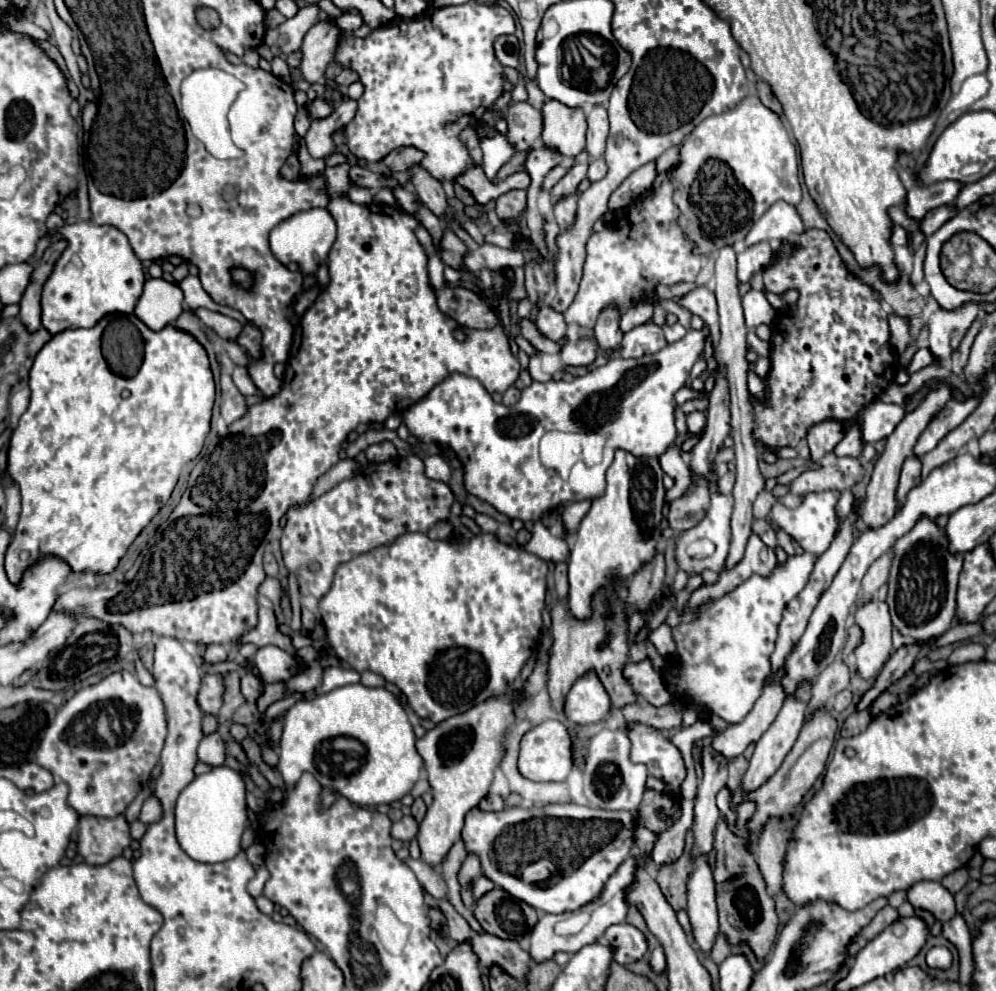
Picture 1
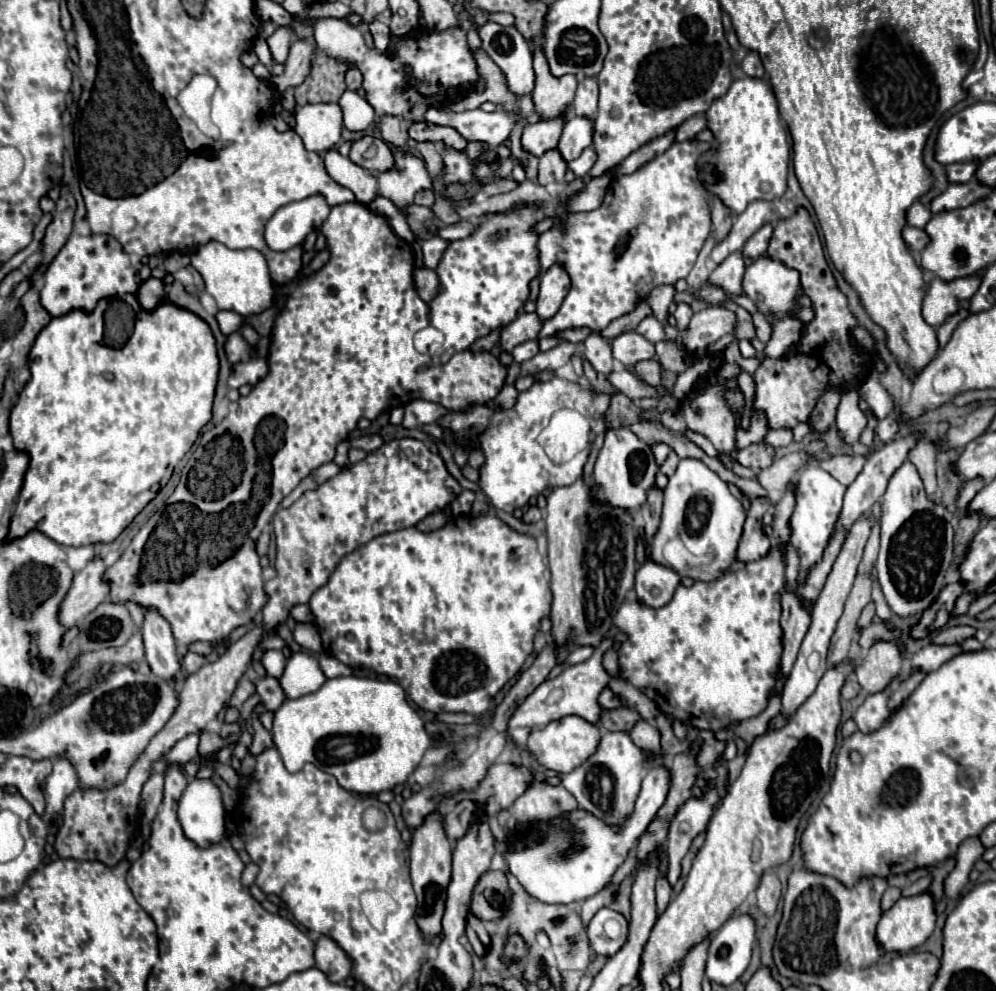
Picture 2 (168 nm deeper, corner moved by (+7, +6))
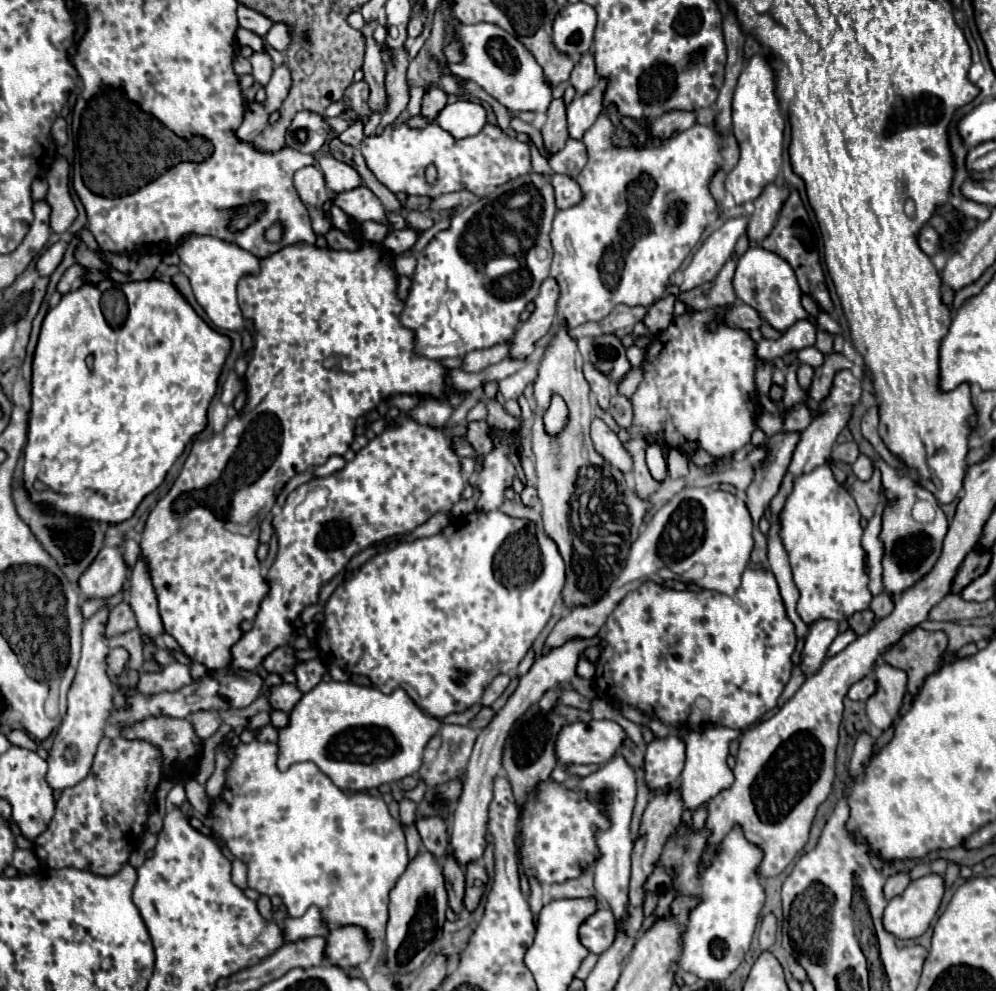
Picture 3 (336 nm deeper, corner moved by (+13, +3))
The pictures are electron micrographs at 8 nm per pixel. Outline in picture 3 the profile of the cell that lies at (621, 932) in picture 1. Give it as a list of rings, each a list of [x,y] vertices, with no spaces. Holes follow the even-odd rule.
[[[608,908],[596,910],[596,914],[592,914],[584,922],[584,926],[580,926],[580,940],[594,954],[602,954],[604,950],[608,950],[614,938],[616,938],[616,920]]]

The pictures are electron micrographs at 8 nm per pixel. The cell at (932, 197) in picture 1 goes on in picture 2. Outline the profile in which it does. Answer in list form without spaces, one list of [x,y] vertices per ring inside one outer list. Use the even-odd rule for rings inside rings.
[[[954,163],[954,167],[946,167],[946,177],[950,183],[968,183],[972,181],[976,171],[976,163]]]

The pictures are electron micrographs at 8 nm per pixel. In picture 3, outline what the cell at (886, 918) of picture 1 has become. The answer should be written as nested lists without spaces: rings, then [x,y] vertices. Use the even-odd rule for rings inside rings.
[[[898,872],[894,876],[890,876],[886,880],[886,886],[884,886],[884,894],[886,894],[886,900],[892,900],[894,896],[902,894],[906,890],[906,886],[910,884],[910,876],[908,872]]]

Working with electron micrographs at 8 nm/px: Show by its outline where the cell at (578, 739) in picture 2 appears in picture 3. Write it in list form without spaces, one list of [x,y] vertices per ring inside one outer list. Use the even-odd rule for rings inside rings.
[[[612,720],[574,722],[558,734],[556,756],[560,764],[604,764],[618,754],[624,740],[624,728]]]

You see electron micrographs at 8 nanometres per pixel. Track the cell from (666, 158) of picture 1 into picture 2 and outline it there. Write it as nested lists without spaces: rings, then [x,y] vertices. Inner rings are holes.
[[[690,117],[686,119],[686,123],[682,123],[676,131],[674,131],[674,143],[680,143],[680,141],[686,141],[686,139],[692,139],[696,133],[700,133],[702,129],[706,127],[706,121],[704,117]]]

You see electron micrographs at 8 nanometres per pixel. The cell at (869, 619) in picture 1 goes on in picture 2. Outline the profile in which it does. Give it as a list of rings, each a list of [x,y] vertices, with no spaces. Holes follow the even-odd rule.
[[[876,641],[856,667],[858,683],[866,693],[882,691],[902,671],[902,657],[894,643]]]

